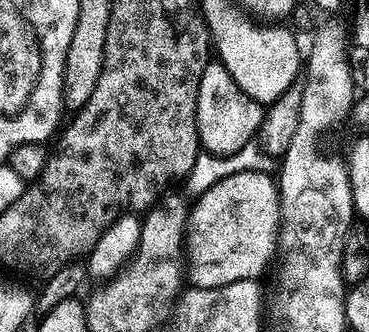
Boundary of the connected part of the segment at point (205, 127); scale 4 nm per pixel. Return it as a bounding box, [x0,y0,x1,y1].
[197,62,262,156]

